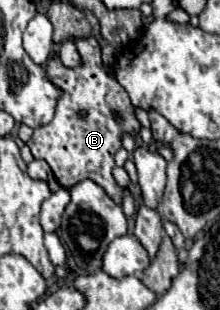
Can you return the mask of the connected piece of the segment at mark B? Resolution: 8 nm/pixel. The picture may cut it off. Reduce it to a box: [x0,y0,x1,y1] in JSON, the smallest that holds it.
[29,37,141,205]

